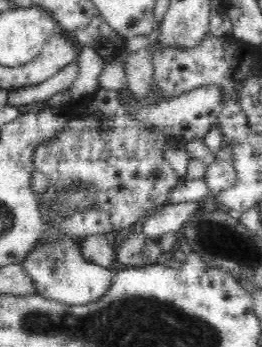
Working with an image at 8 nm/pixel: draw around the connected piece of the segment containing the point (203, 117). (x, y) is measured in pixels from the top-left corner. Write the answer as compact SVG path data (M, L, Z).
M201 85L180 95L172 96L168 99L161 99L153 106L143 107L136 106L132 102L131 94L125 94L121 101L129 107L129 111L147 127L151 129L159 129L165 132L169 140L183 140L187 143L193 139L203 139L207 131L213 124L216 124L219 114L224 107L223 95L221 95L221 87L217 85Z

